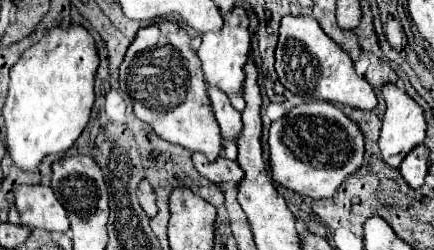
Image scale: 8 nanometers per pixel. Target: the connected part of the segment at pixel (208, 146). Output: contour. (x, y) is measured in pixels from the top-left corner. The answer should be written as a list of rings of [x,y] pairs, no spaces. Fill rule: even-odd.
[[[157,24],[141,28],[131,46],[127,48],[125,58],[119,66],[119,86],[123,92],[129,94],[135,116],[147,122],[155,130],[155,134],[159,134],[171,144],[179,144],[195,152],[193,164],[199,174],[203,174],[215,184],[237,184],[243,180],[243,170],[239,168],[239,164],[225,158],[225,154],[219,156],[219,124],[215,124],[215,116],[211,112],[211,102],[207,96],[207,86],[203,84],[203,70],[199,68],[199,58],[189,48],[187,36],[183,32],[163,34]],[[161,36],[167,38],[167,44],[163,46],[159,44]]]

